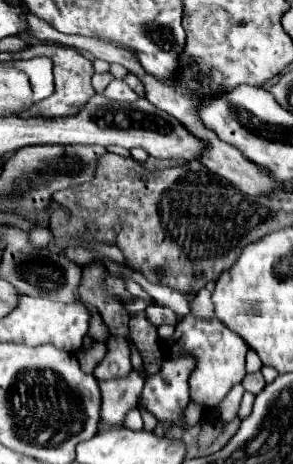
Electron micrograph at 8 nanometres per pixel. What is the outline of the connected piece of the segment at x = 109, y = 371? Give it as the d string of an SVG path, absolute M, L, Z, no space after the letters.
M107 341L107 353L103 361L95 367L95 377L99 381L115 379L115 377L125 377L131 371L131 361L129 361L129 345L113 345Z

